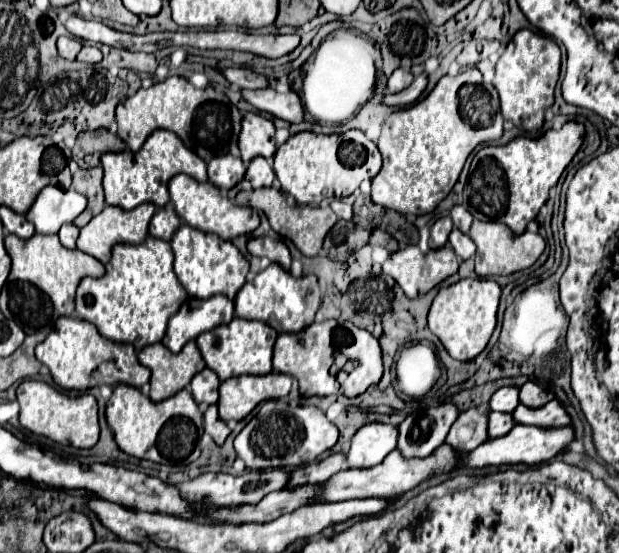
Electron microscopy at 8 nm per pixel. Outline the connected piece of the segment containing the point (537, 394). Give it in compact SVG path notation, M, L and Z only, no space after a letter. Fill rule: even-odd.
M526 382L526 384L520 386L518 398L520 398L520 404L524 404L524 406L528 406L528 408L540 408L540 406L544 406L546 402L552 400L552 394L546 392L546 390L542 390L542 388L540 388L538 384L534 384L534 382Z

